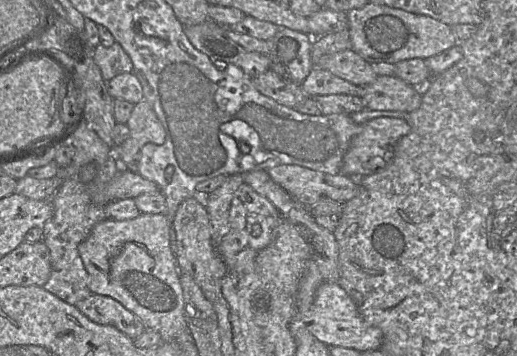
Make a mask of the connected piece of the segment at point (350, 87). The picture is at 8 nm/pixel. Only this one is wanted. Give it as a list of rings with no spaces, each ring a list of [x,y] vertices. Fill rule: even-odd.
[[[313,67],[307,78],[302,82],[301,87],[307,97],[347,94],[361,98],[364,94],[364,86],[355,85],[318,67]]]

